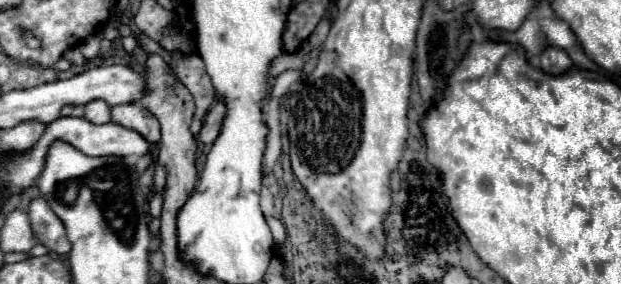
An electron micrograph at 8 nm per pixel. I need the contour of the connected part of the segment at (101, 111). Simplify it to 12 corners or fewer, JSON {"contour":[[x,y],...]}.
{"contour":[[97,99],[85,105],[85,117],[103,125],[111,121],[111,107]]}

